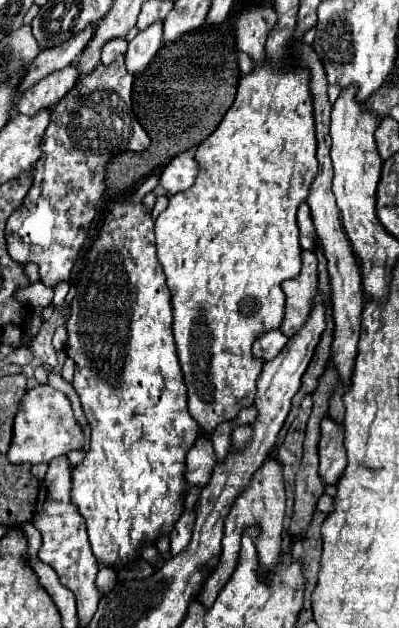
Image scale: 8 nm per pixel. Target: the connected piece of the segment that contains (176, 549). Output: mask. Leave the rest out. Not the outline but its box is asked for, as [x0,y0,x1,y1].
[169,513,193,555]

